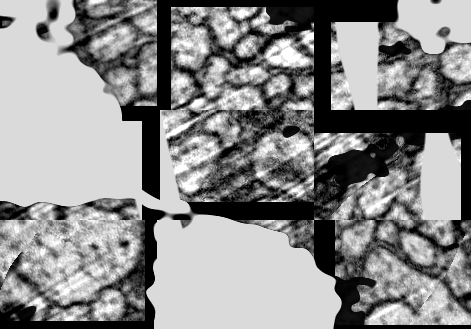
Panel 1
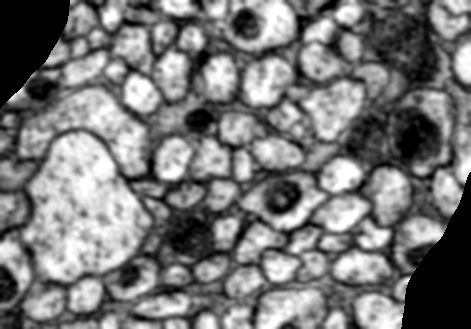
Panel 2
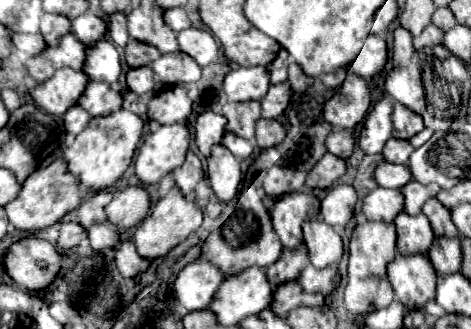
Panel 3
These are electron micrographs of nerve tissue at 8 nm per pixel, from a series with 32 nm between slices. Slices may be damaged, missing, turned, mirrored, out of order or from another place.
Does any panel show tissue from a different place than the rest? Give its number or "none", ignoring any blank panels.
none

